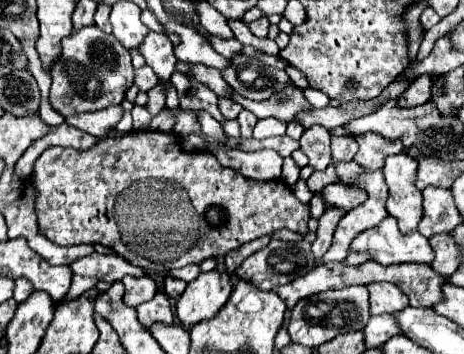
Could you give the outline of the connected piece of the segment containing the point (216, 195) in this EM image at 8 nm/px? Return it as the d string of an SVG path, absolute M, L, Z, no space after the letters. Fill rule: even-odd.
M130 131L120 137L100 139L94 147L78 151L48 147L34 165L32 183L38 189L38 225L46 237L58 245L100 243L146 273L168 273L208 257L224 257L228 251L278 229L308 233L310 205L300 203L284 181L254 181L238 171L222 169L210 153L184 153L182 141L174 133ZM218 207L228 211L228 225L210 225L206 211Z

